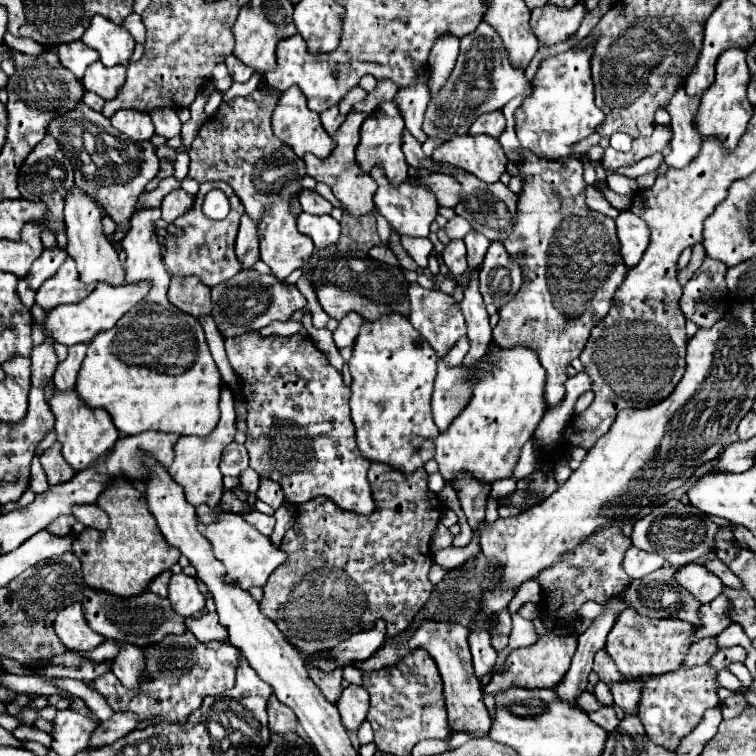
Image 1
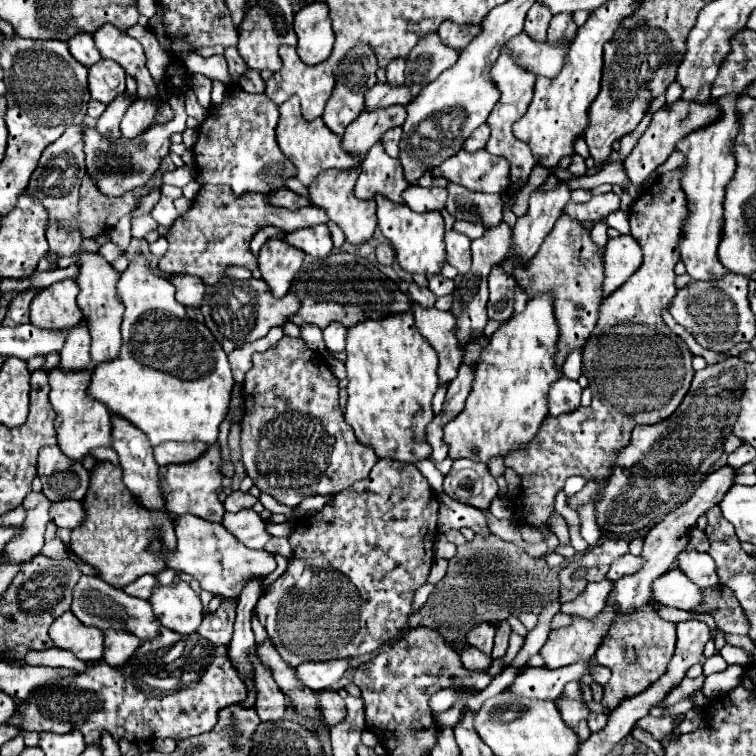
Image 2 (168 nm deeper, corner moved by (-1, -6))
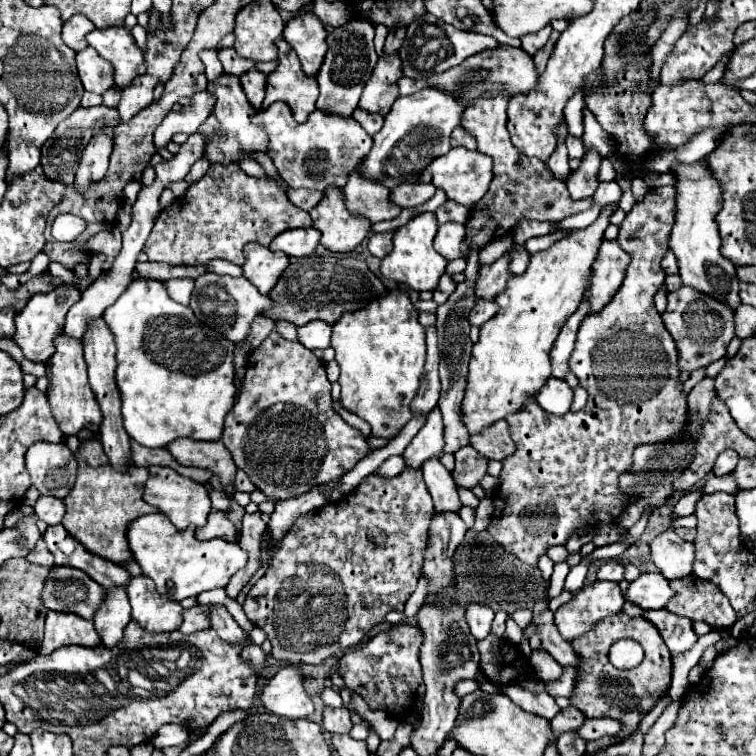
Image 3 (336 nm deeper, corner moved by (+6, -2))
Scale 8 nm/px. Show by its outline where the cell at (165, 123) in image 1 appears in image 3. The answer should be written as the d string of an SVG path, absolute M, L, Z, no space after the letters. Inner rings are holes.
M127 27L95 29L87 35L87 43L97 49L103 59L113 63L115 83L119 87L129 87L135 77L145 73L141 49L135 45L133 35Z

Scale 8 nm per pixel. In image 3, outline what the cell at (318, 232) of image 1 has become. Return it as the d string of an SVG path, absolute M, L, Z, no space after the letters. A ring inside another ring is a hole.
M315 227L297 229L297 231L283 231L281 235L277 235L277 239L273 239L269 249L283 251L285 255L291 255L291 257L309 257L315 253L319 239L321 239L321 235Z

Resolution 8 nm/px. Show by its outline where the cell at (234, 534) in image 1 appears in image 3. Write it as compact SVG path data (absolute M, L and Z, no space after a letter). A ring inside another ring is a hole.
M161 513L145 515L129 523L127 539L129 539L129 549L133 551L133 557L141 565L143 573L155 581L157 591L167 593L165 583L171 581L175 587L171 597L177 601L185 597L195 597L209 589L225 587L229 579L241 567L247 565L247 559L249 559L249 553L243 551L237 543L227 543L225 539L199 541L195 537L193 527L187 527L185 531L177 531L177 527L169 521L169 517Z

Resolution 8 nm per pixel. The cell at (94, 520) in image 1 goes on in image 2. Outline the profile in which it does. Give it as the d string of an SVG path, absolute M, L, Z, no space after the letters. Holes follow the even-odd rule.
M64 499L60 503L52 503L50 507L50 519L54 525L58 527L66 527L66 529L74 529L84 521L84 505L80 501L70 501Z

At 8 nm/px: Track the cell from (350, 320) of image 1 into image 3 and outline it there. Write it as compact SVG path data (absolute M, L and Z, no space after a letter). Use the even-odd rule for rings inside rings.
M317 319L299 327L299 343L309 349L327 349L331 345L331 325Z

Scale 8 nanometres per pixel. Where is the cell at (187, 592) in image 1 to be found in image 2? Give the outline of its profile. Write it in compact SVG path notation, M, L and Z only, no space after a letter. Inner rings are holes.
M184 581L156 587L150 603L152 611L156 611L156 619L160 619L160 623L170 631L182 635L194 633L204 617L200 597Z

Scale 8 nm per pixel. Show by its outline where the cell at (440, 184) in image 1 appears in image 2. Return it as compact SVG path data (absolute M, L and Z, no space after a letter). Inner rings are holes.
M410 185L402 195L404 203L416 213L442 211L446 207L446 197L448 197L448 191L442 189L442 187L426 189L426 187L420 187L420 185Z

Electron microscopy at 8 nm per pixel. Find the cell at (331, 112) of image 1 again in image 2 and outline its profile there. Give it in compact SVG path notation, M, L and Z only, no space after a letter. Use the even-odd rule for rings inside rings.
M358 43L356 47L352 47L352 51L348 51L348 55L338 63L334 71L336 85L322 113L322 119L328 125L328 129L332 129L338 135L344 135L346 127L364 111L364 91L368 91L368 87L374 87L378 83L376 71L378 71L376 53L366 43Z

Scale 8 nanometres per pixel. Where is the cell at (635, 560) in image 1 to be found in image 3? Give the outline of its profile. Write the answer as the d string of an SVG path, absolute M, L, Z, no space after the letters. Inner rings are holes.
M609 559L605 561L599 571L597 571L597 579L601 581L621 581L623 579L623 573L625 573L625 567L621 563L617 563L615 559Z

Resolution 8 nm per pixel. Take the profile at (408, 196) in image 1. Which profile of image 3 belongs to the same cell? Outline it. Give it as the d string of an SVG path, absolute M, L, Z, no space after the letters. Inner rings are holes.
M419 213L409 219L407 225L399 227L393 233L393 251L381 261L381 273L387 279L395 279L397 283L409 285L417 291L433 291L439 283L439 277L445 271L447 261L433 249L433 239L437 235L437 219L433 213Z

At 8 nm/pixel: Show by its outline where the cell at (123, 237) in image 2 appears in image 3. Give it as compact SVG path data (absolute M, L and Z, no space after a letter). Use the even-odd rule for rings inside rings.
M94 253L89 264L89 269L88 269L88 275L95 281L101 271L102 271L102 265L106 260L106 256L102 253Z

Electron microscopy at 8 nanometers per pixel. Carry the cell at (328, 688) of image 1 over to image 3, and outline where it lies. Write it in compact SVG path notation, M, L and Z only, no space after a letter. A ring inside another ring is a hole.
M325 707L323 709L323 727L329 733L349 733L353 727L349 719L349 709L347 707L339 707L339 709Z

